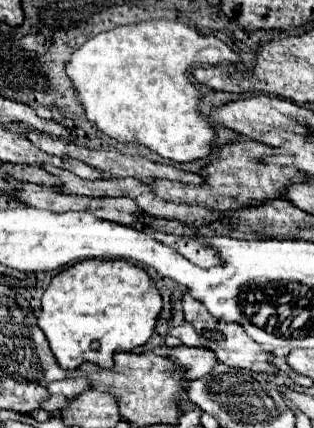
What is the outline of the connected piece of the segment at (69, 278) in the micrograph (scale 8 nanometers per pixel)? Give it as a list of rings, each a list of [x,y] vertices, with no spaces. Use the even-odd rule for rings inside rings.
[[[83,260],[53,276],[41,298],[41,314],[37,324],[47,336],[53,356],[63,370],[75,370],[83,362],[95,362],[101,368],[111,368],[115,352],[131,352],[151,338],[161,306],[161,294],[141,266],[127,260]],[[95,340],[101,344],[99,350],[91,348]]]

